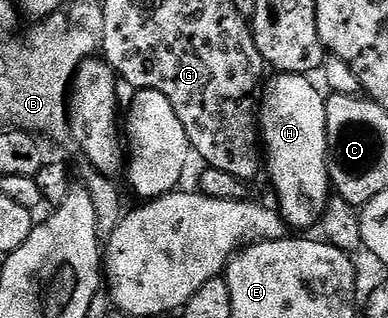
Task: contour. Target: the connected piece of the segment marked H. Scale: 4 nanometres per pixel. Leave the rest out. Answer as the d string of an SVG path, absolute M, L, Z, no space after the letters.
M273 74L273 79L263 84L258 99L258 126L262 147L266 152L266 175L272 178L272 187L280 198L278 210L289 228L312 227L321 222L330 198L328 182L328 134L326 133L326 99L306 75Z

